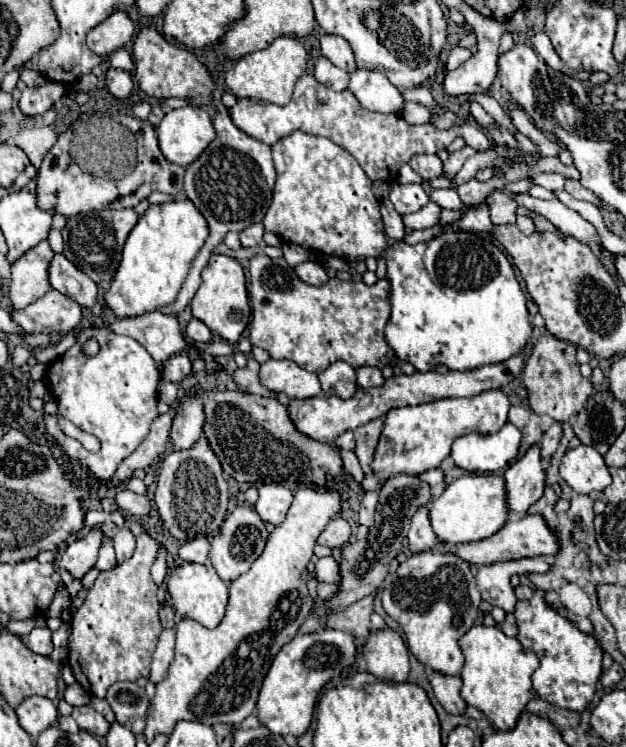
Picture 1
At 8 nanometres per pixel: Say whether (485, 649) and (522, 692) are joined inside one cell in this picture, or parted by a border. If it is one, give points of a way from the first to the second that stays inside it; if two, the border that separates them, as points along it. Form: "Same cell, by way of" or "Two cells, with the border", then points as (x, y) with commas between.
Same cell, by way of (495, 679)

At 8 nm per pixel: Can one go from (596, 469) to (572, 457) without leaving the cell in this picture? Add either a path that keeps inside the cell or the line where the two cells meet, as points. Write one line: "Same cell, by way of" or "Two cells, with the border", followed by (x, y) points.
Same cell, by way of (584, 462)

